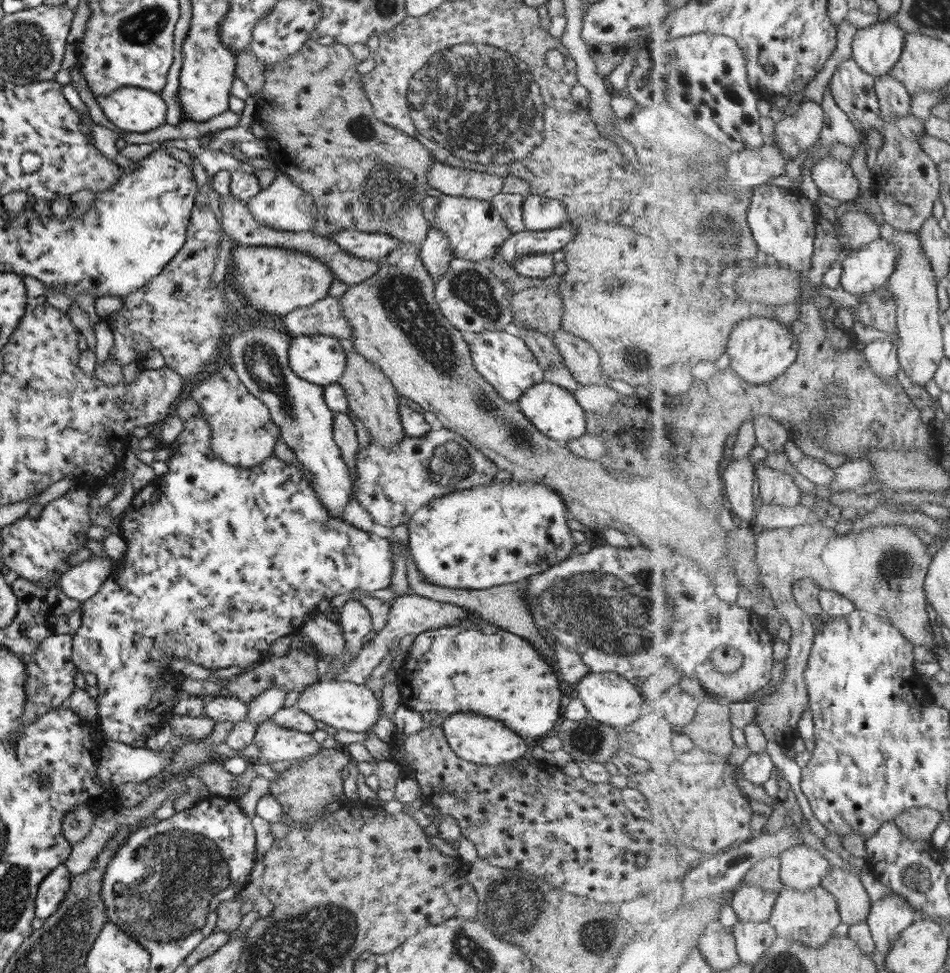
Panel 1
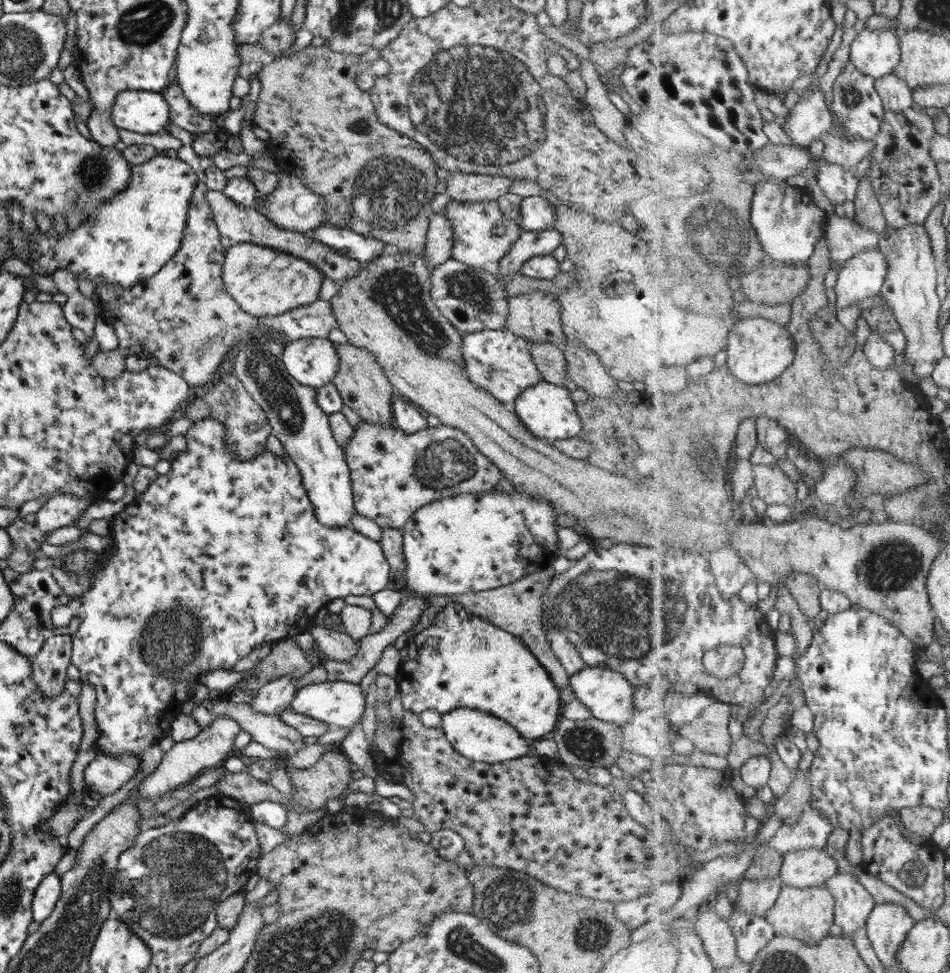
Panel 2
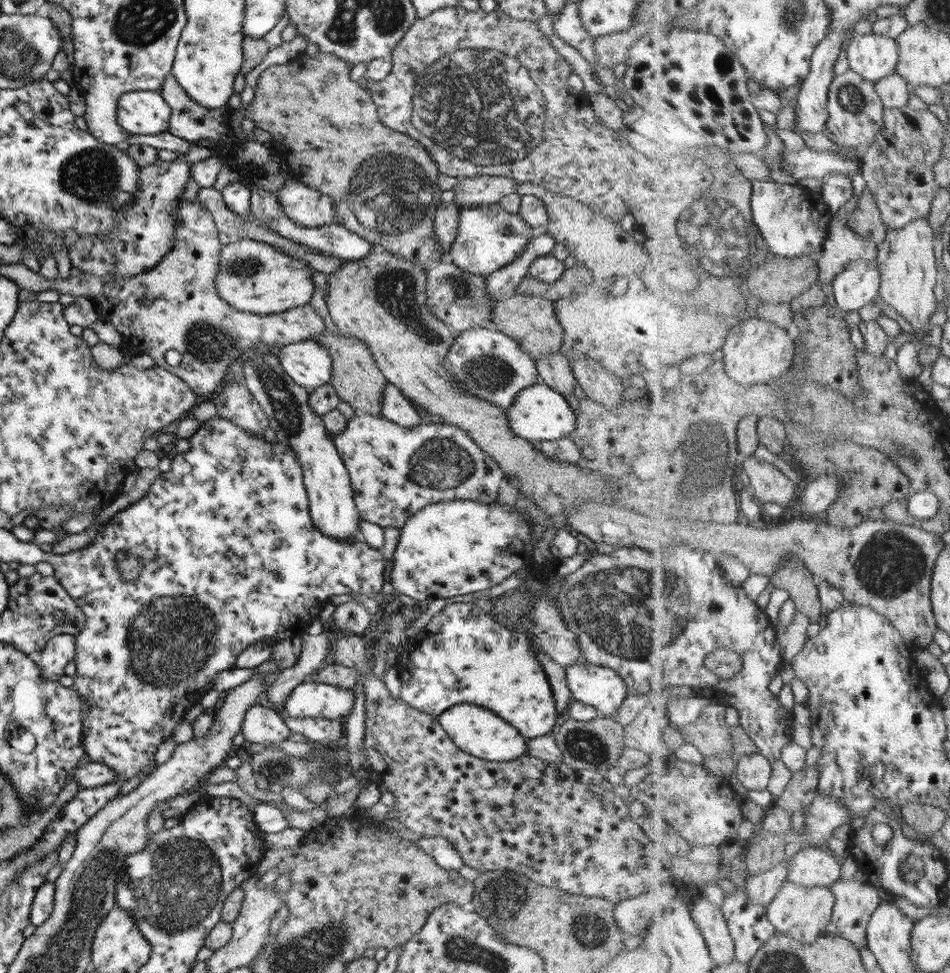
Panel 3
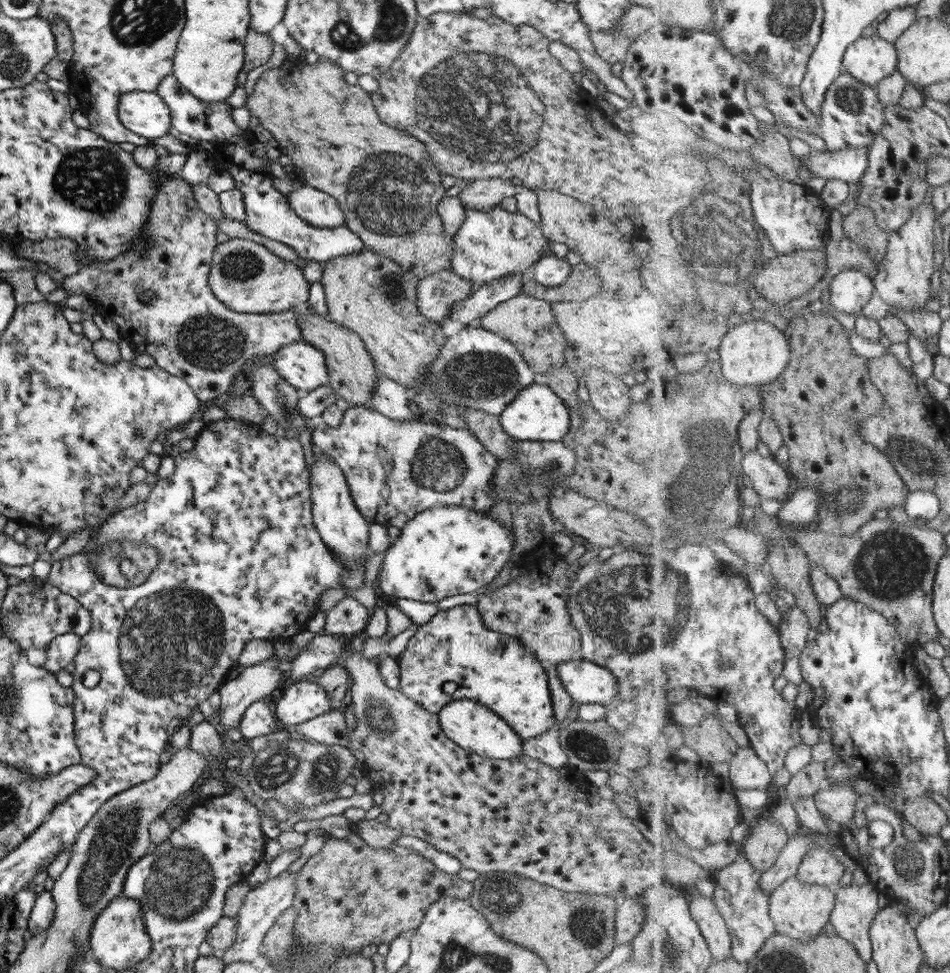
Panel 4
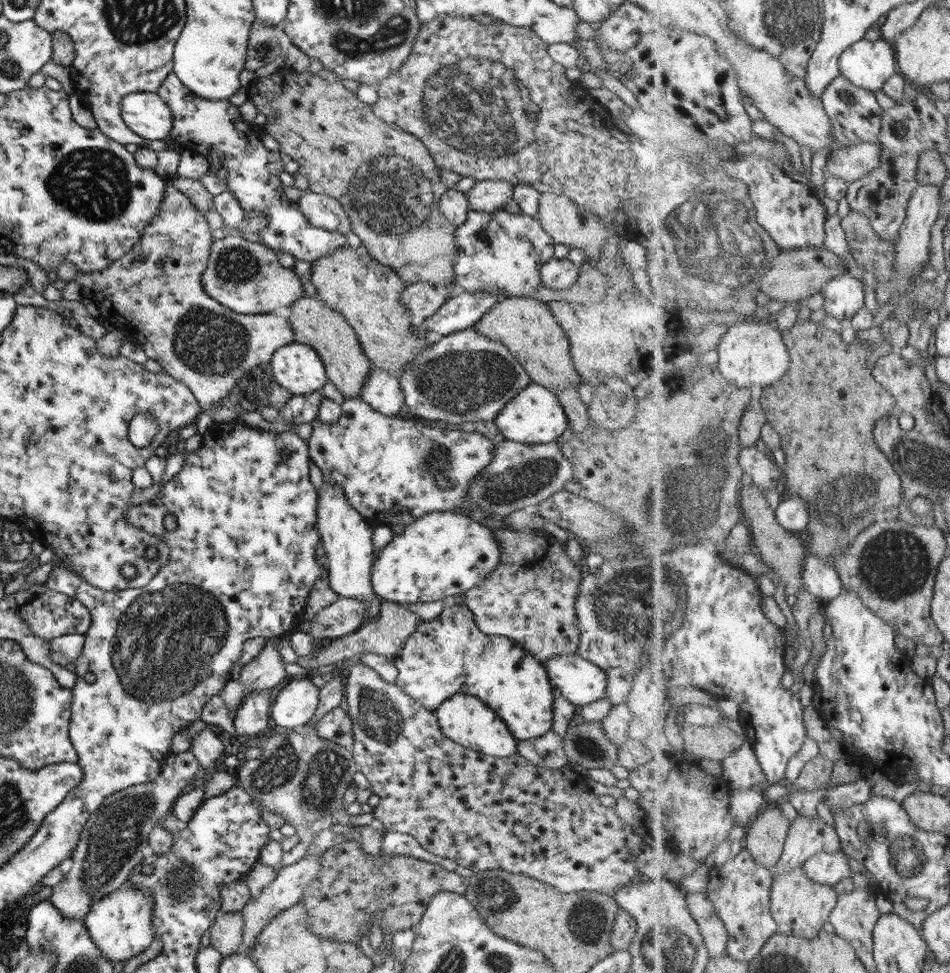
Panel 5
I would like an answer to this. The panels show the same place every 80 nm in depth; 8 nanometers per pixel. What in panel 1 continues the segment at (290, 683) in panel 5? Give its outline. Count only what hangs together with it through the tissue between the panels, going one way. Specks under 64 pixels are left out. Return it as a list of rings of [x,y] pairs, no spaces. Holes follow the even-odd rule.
[[[319,680],[307,685],[299,692],[294,705],[313,721],[319,721],[323,725],[337,729],[337,731],[346,730],[355,733],[363,733],[373,728],[379,717],[379,711],[381,711],[381,705],[377,702],[377,698],[366,686],[335,680]]]

